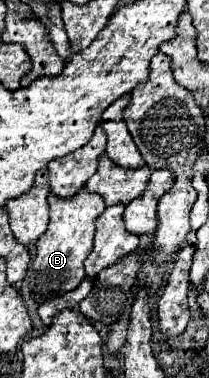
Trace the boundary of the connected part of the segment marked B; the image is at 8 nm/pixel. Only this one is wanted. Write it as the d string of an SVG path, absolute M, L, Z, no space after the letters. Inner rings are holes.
M79 190L71 198L55 198L49 194L49 228L37 240L37 256L33 262L31 274L31 298L37 304L43 304L47 298L63 296L75 290L83 278L83 260L89 256L93 248L93 232L95 232L95 218L105 210L105 202L99 194L91 194Z

